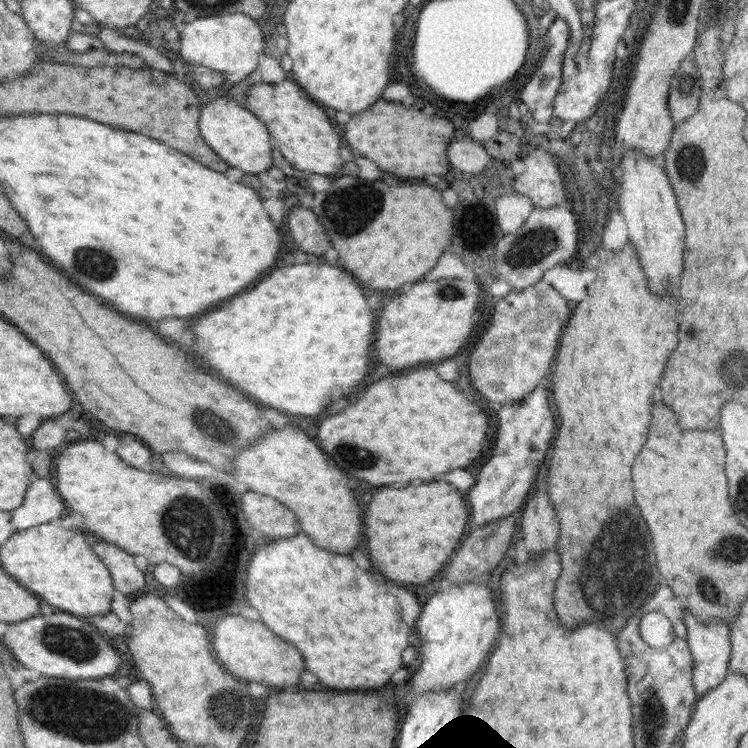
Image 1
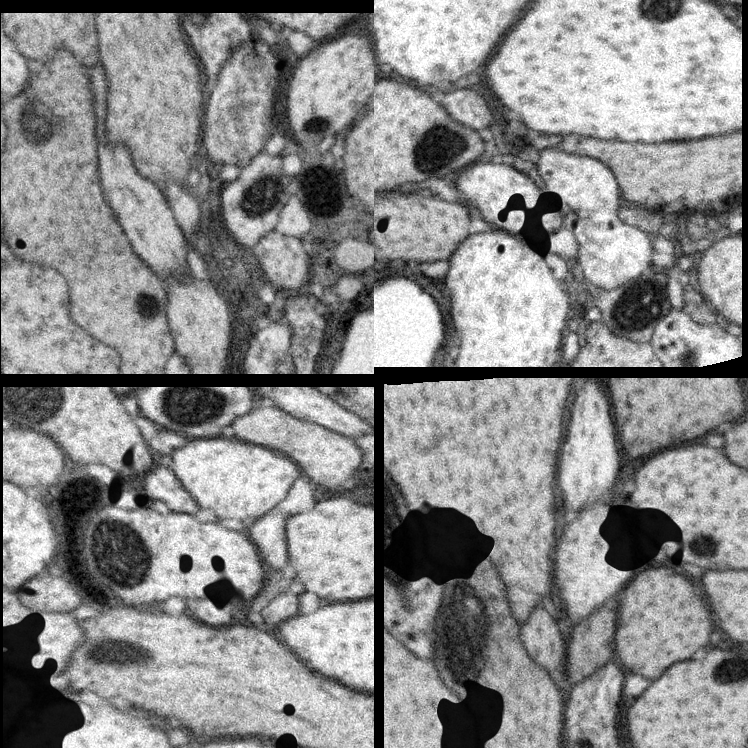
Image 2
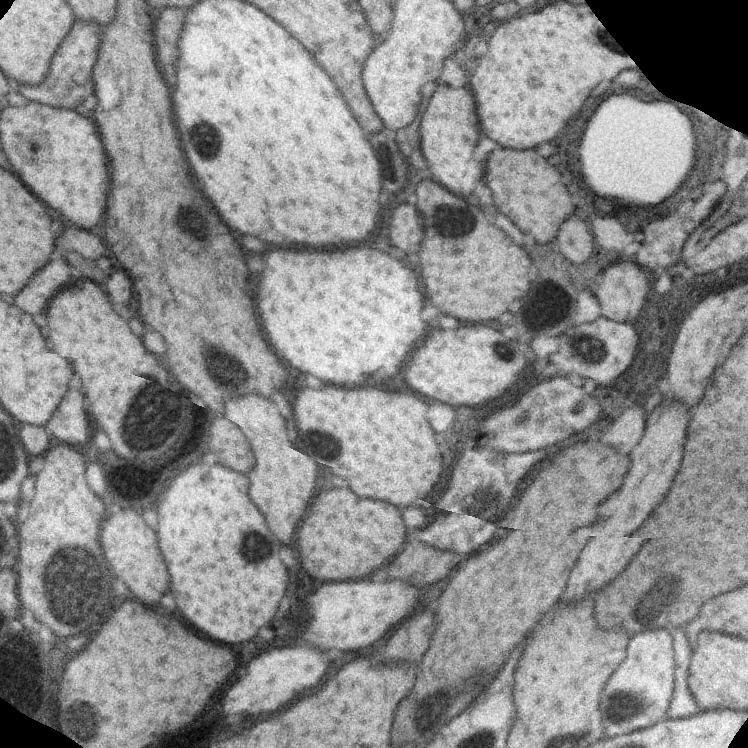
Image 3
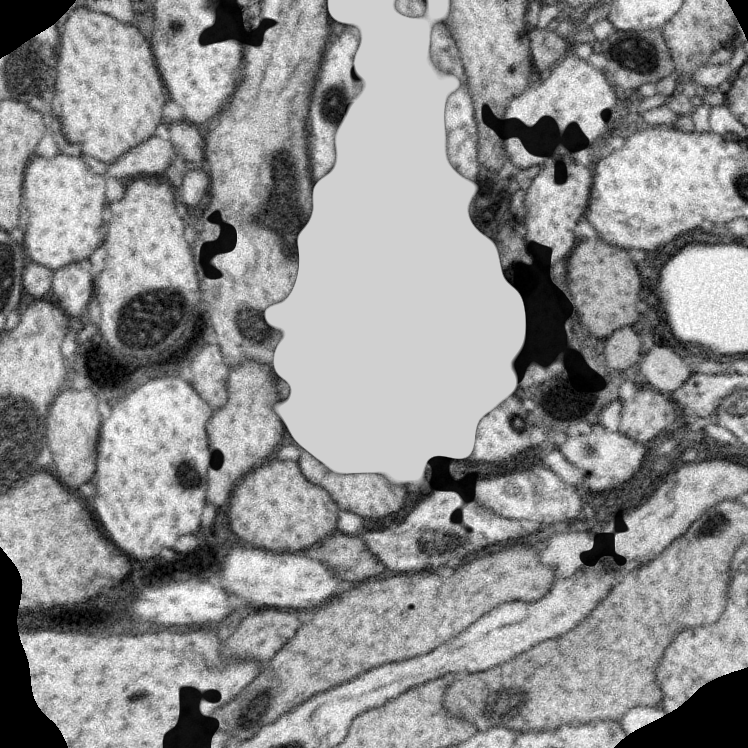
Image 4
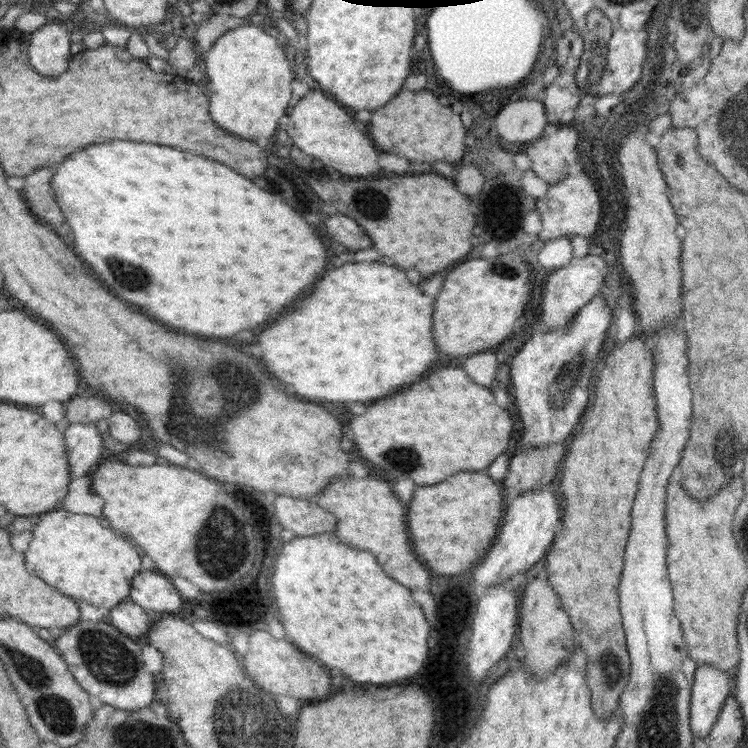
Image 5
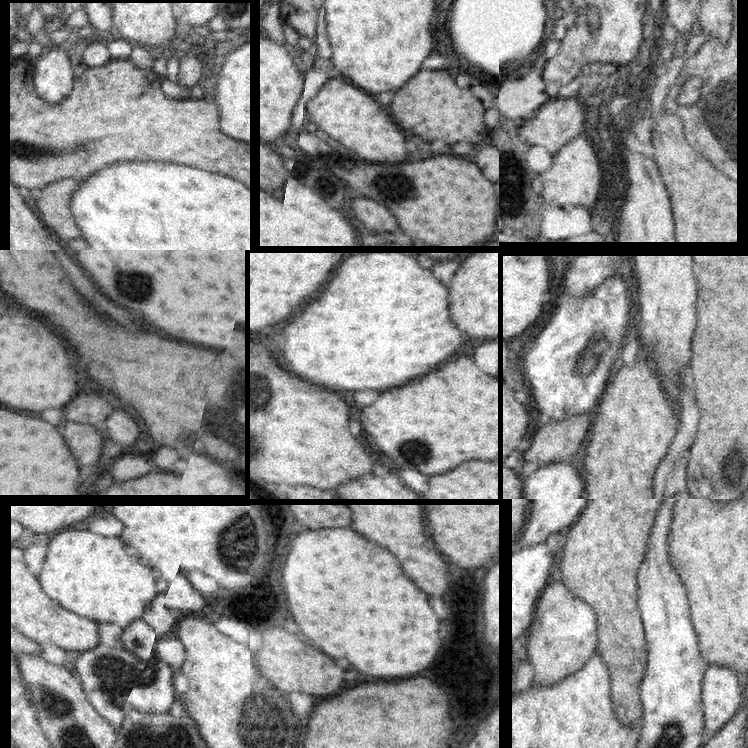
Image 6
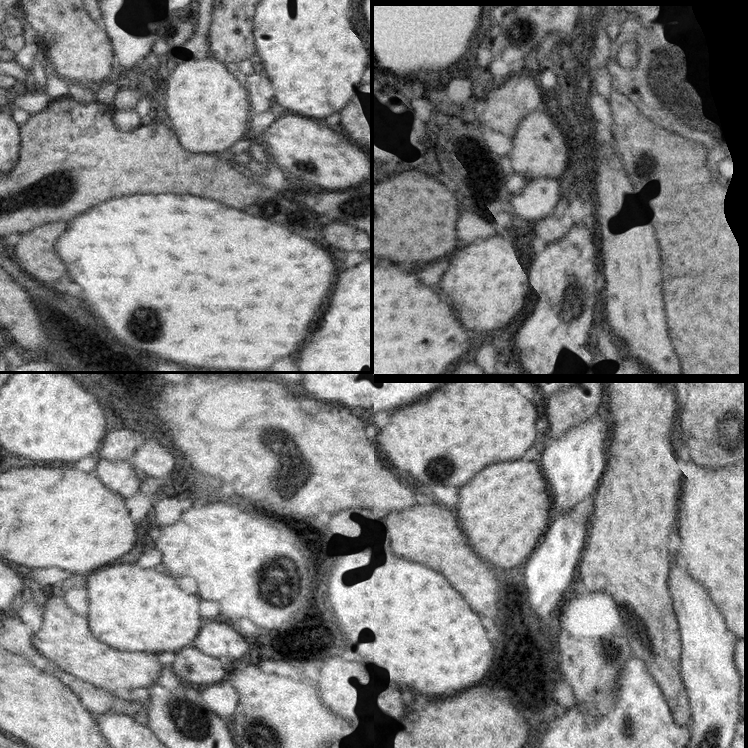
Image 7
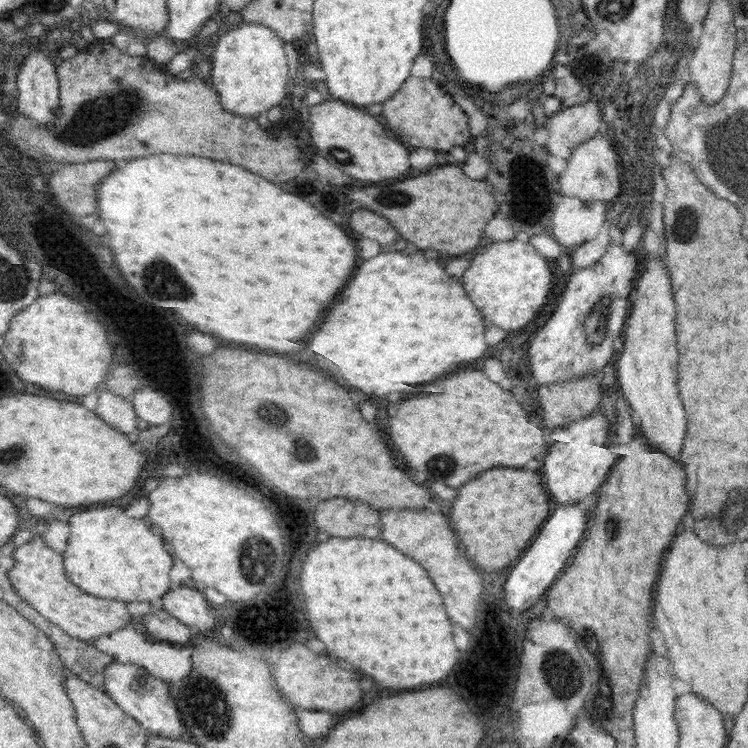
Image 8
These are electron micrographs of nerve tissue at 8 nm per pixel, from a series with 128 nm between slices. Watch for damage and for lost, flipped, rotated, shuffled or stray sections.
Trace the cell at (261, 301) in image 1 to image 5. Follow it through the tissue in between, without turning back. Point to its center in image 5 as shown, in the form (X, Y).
(366, 330)

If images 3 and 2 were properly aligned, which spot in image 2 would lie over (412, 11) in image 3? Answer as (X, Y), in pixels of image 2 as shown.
(626, 248)

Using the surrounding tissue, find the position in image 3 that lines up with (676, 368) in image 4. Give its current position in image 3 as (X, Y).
(634, 234)

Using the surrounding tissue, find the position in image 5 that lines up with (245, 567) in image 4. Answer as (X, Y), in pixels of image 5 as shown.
(475, 583)

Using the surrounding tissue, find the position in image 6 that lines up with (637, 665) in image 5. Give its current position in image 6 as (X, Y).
(654, 651)

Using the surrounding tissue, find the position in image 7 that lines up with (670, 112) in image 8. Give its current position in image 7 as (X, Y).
(612, 62)

